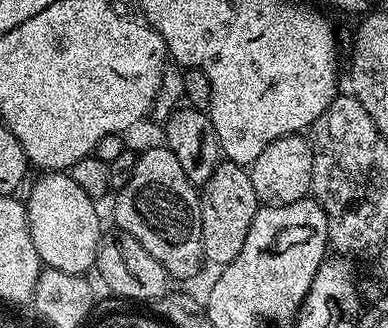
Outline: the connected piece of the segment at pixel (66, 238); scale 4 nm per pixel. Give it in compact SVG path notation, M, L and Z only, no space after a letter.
M48 171L33 183L26 196L30 239L34 239L34 251L47 268L84 275L95 266L102 240L96 205L67 172Z

